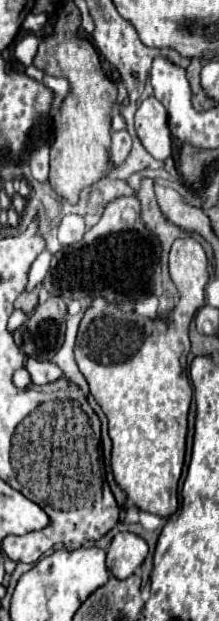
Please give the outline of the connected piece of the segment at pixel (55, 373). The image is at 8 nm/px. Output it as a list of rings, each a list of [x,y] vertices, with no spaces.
[[[36,358],[26,360],[26,370],[30,372],[30,378],[34,384],[48,384],[62,376],[62,370],[54,362],[42,362]]]

